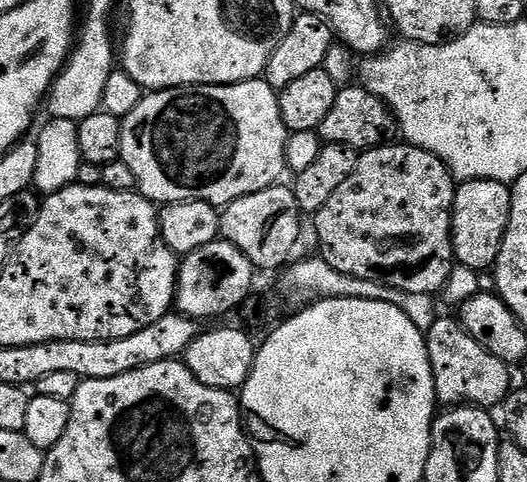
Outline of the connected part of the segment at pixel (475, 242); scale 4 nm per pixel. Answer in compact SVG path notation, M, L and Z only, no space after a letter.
M462 181L453 194L453 260L472 271L489 271L499 259L511 215L510 186L504 181Z

